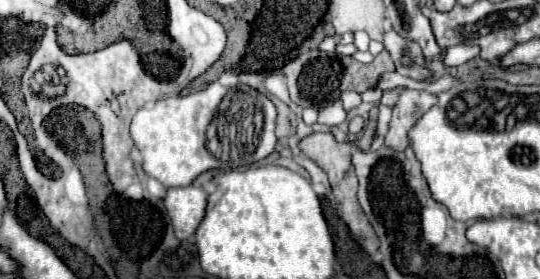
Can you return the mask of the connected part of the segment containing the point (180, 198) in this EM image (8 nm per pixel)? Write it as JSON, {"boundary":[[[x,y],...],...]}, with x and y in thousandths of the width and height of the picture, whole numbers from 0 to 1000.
{"boundary":[[[363,667],[311,674],[304,738],[319,781],[322,832],[333,860],[348,860],[363,839],[367,803],[378,789],[385,731],[385,688]]]}

